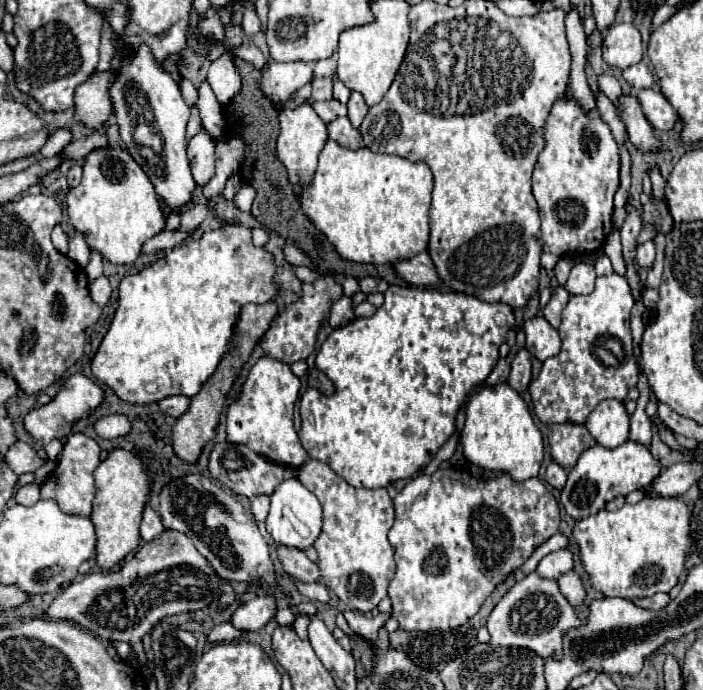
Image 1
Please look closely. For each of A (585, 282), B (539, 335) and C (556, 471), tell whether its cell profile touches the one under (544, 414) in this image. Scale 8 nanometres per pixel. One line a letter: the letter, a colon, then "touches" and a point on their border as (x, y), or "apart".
A: touches (587, 293)
B: touches (560, 348)
C: apart

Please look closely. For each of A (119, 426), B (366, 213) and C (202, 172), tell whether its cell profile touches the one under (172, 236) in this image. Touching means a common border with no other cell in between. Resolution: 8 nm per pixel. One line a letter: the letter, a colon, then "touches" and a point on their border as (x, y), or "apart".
A: apart
B: apart
C: apart

